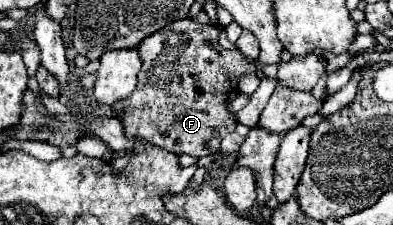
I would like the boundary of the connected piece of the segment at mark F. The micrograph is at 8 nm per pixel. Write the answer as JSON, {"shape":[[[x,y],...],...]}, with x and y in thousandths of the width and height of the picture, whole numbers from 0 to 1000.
{"shape":[[[458,84],[356,182],[346,209],[361,262],[351,378],[321,449],[300,449],[300,467],[280,476],[285,511],[310,538],[321,609],[351,609],[448,689],[483,689],[494,707],[529,698],[555,671],[565,609],[601,556],[595,502],[580,467],[606,422],[606,351],[621,324],[651,316],[651,280],[626,271],[616,236],[570,218],[555,191],[555,147],[560,138],[545,111],[509,111],[489,84]]]}

